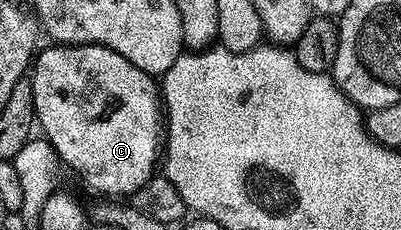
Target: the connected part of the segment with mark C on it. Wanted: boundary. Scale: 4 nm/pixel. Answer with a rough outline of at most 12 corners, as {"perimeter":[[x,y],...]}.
{"perimeter":[[44,45],[35,120],[97,193],[156,173],[161,90],[104,46]]}

